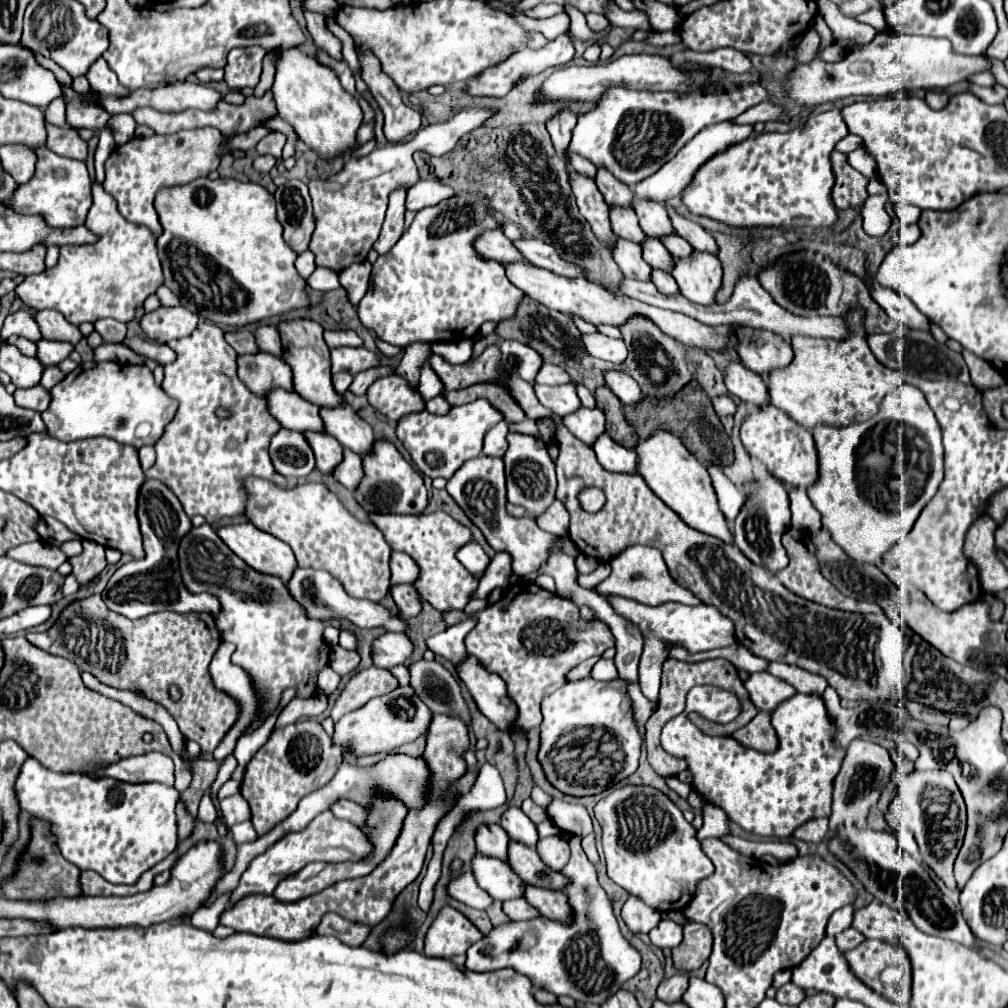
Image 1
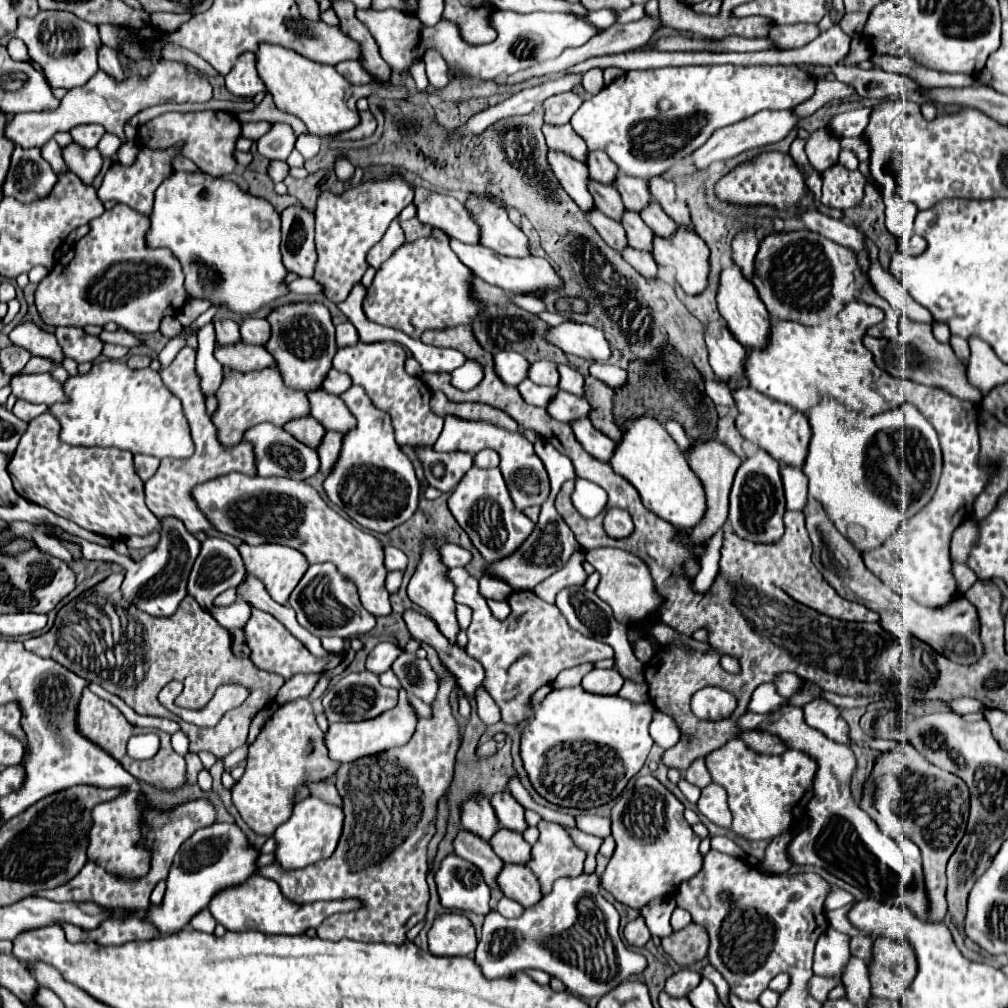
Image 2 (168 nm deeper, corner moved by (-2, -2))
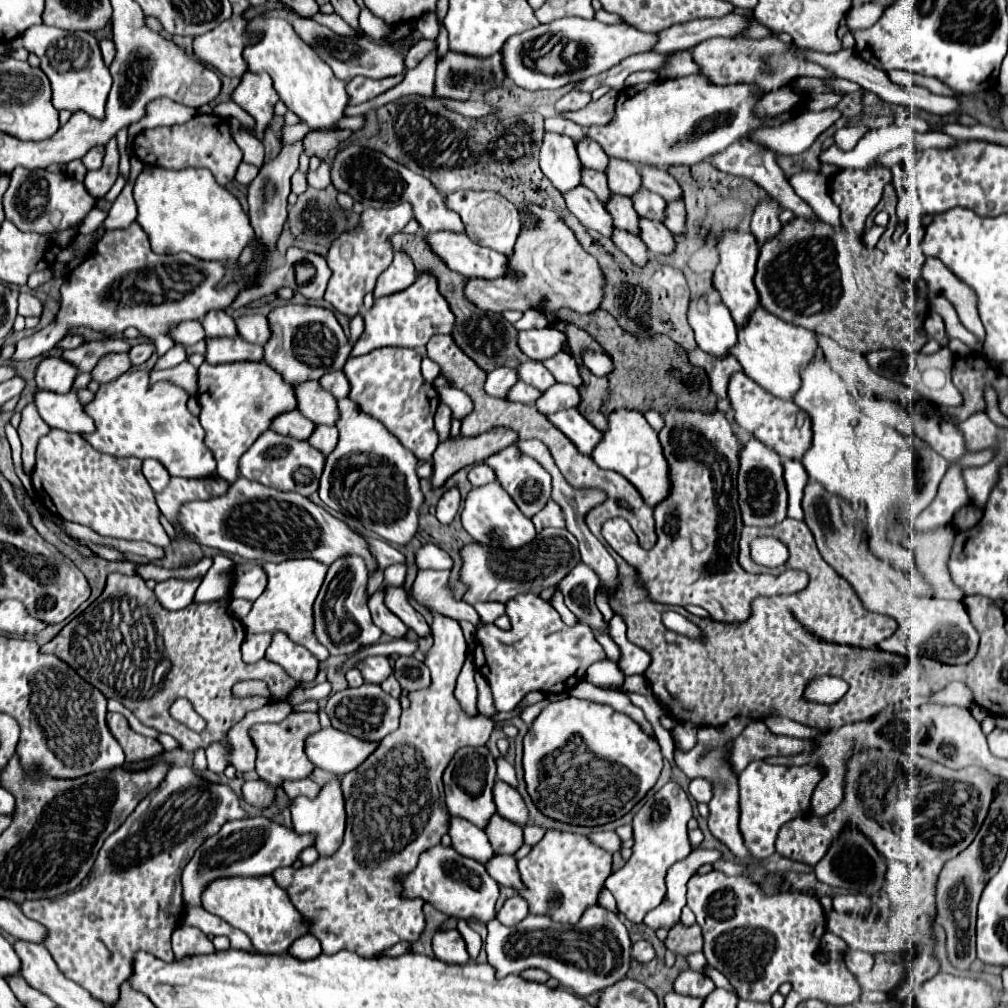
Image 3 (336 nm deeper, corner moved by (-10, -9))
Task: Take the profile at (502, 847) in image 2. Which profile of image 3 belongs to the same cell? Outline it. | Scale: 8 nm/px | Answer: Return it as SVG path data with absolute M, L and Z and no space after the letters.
M494 815L486 827L486 835L496 855L514 855L524 845L524 835L520 825L512 825L504 817Z

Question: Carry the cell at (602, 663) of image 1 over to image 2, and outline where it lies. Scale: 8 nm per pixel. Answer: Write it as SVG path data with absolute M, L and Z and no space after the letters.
M592 670L584 676L582 688L590 694L602 694L602 696L612 696L618 694L624 684L624 678L614 670Z

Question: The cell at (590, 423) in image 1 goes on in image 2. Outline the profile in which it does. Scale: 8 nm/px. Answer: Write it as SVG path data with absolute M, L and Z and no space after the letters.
M558 390L558 396L554 396L554 402L550 402L550 406L546 406L546 410L552 418L568 424L580 416L588 416L590 404L586 402L586 398L576 398L576 394Z

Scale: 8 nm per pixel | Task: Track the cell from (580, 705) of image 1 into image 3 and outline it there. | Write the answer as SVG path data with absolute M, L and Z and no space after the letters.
M564 697L564 699L560 699L560 701L550 703L550 705L538 715L538 719L532 723L530 731L528 731L526 737L524 737L524 779L526 779L528 793L530 793L532 801L534 801L534 805L536 805L544 815L548 815L548 817L552 817L552 819L558 819L558 821L572 823L572 825L596 827L596 825L604 825L604 823L610 823L610 821L614 821L614 819L620 819L622 815L626 815L626 813L648 793L648 789L656 783L660 771L662 771L662 751L660 751L658 739L656 739L654 735L644 733L644 729L642 729L634 719L630 719L628 715L618 713L618 711L614 711L614 709L608 707L608 705L600 705L600 703L594 703L594 701L588 701L588 699Z

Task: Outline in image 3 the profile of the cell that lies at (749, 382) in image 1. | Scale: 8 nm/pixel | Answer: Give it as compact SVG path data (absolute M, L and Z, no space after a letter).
M698 297L694 301L690 301L690 309L688 309L688 321L696 333L696 341L698 347L712 355L712 357L726 357L730 355L730 347L734 347L738 343L738 327L730 317L730 311L726 309L726 305L722 301L714 301L714 297Z

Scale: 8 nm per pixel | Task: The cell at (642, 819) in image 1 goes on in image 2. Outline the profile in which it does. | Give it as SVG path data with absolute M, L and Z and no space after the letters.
M640 776L634 782L630 780L630 784L624 788L612 808L612 836L616 840L616 850L606 870L600 874L600 888L608 890L616 902L628 908L640 910L652 898L670 896L682 880L692 878L702 868L702 856L698 852L700 838L684 820L684 804L654 776Z

